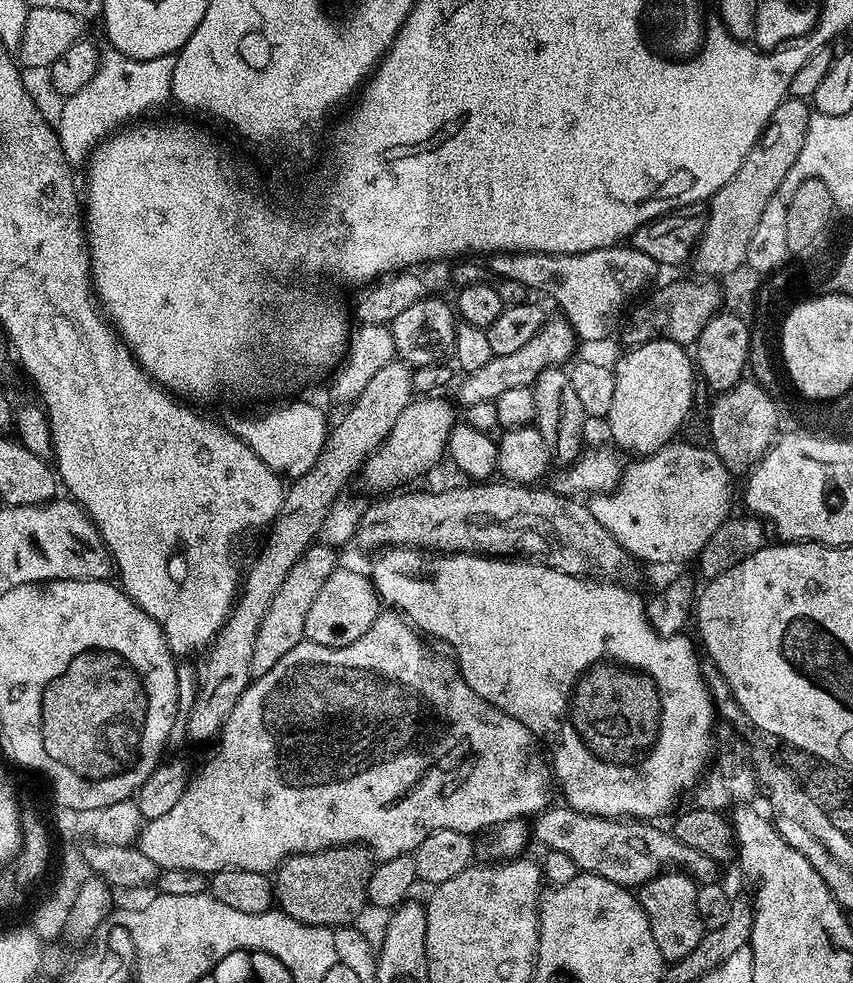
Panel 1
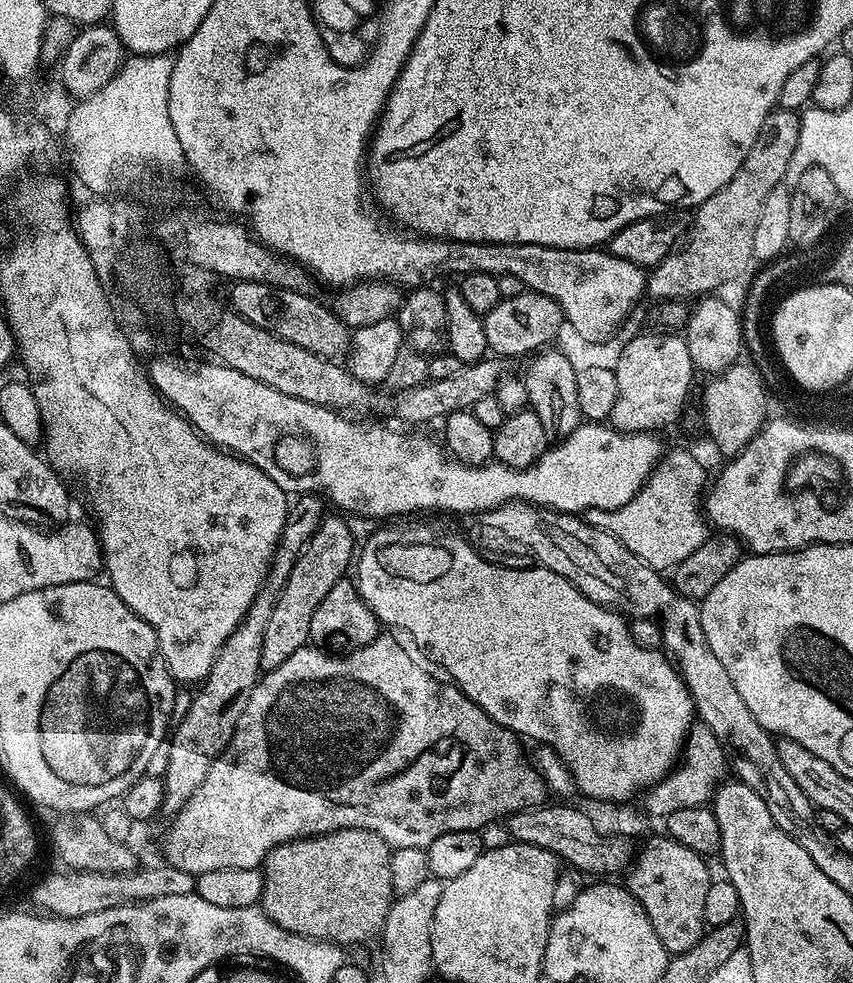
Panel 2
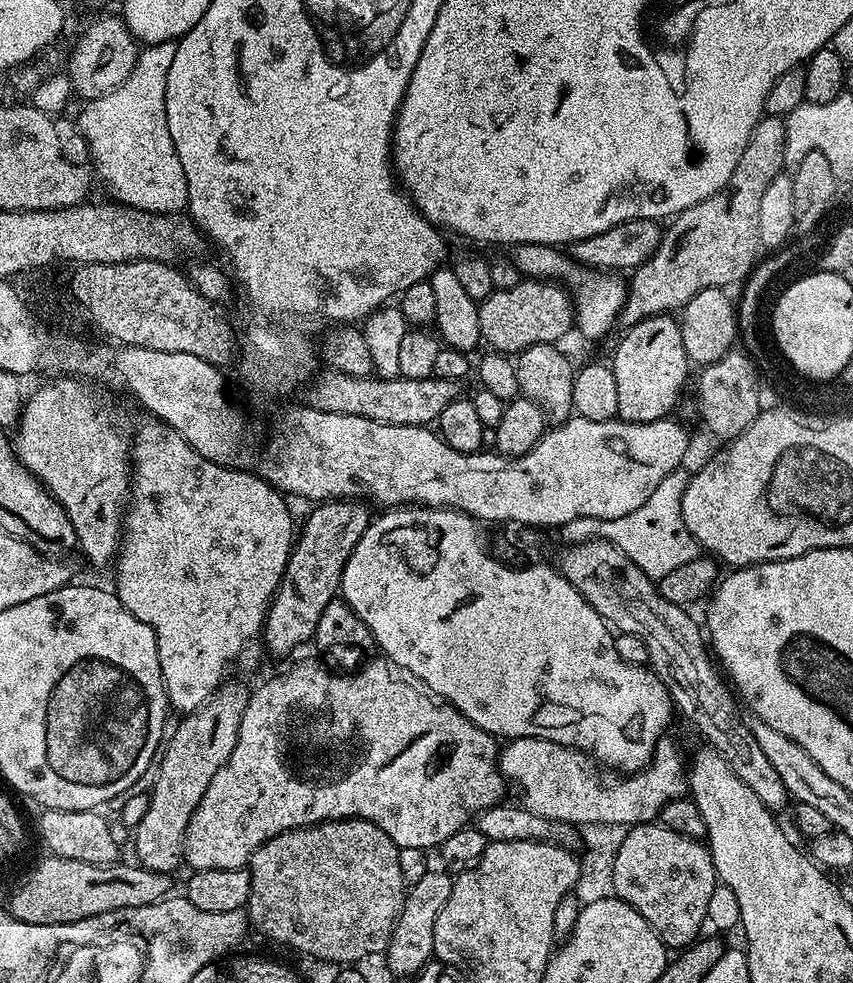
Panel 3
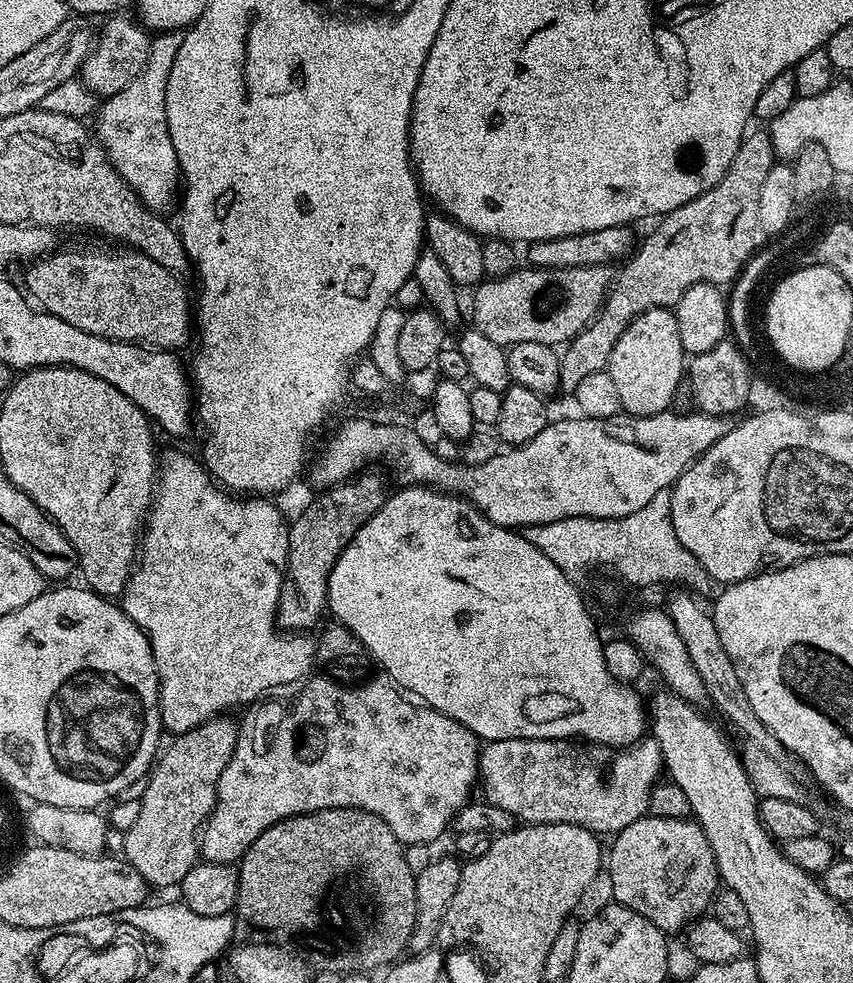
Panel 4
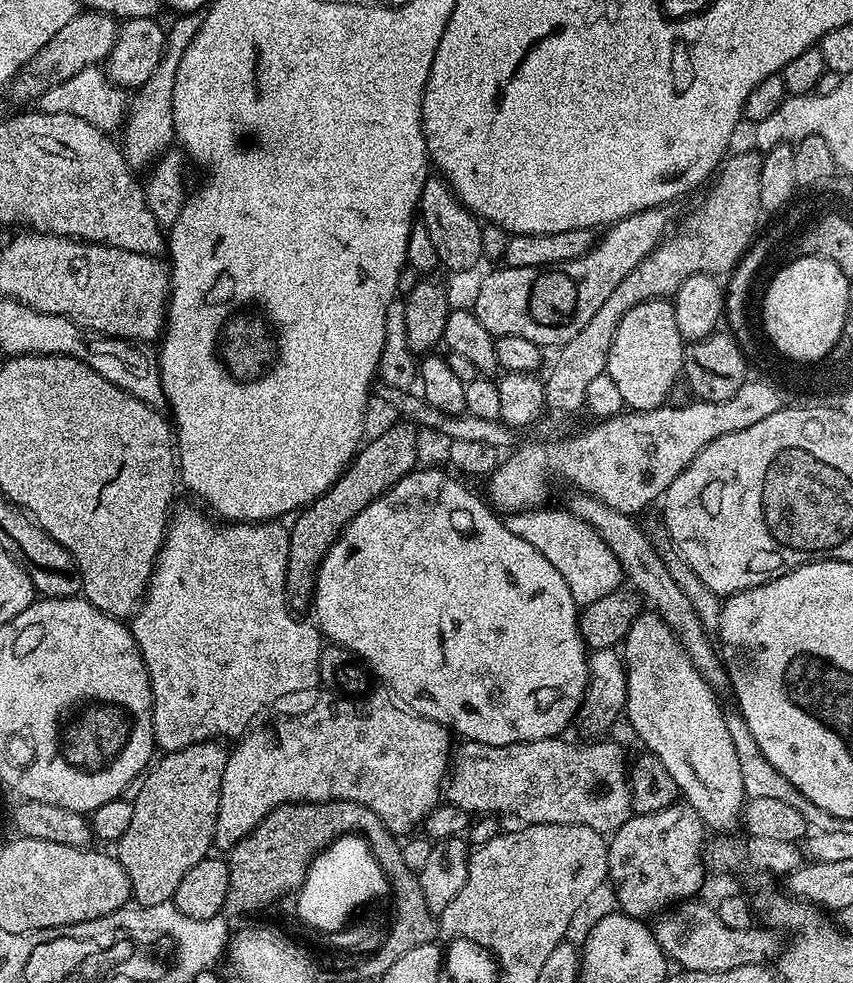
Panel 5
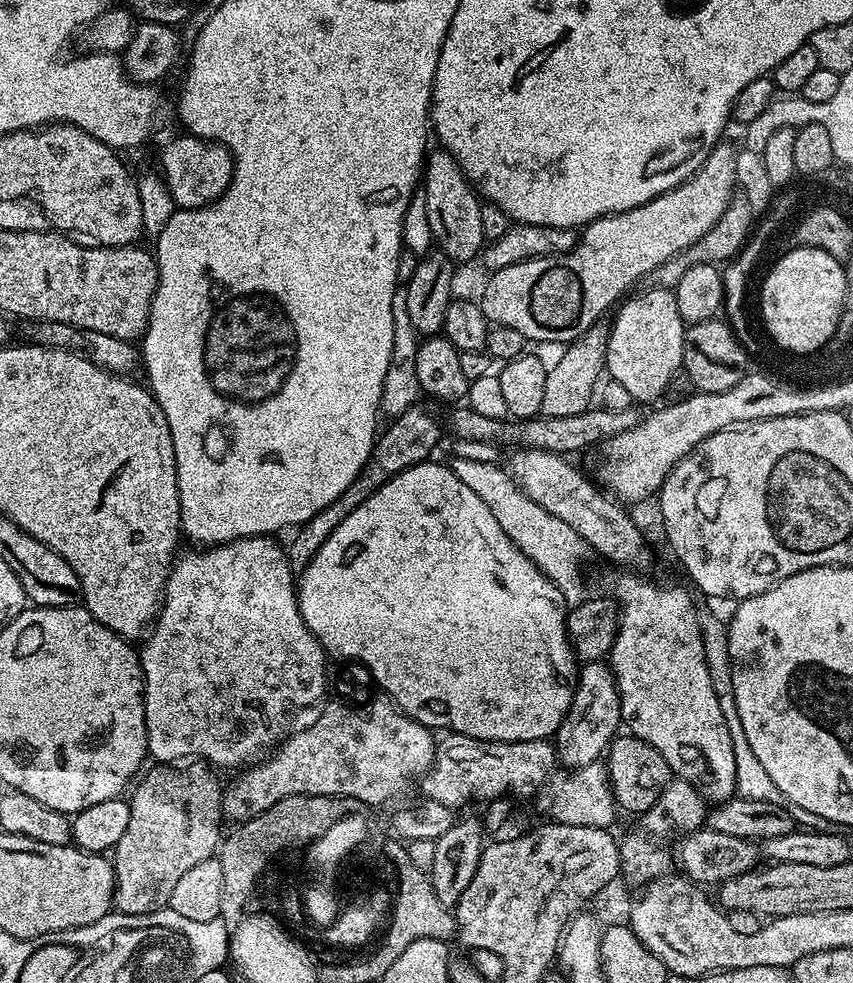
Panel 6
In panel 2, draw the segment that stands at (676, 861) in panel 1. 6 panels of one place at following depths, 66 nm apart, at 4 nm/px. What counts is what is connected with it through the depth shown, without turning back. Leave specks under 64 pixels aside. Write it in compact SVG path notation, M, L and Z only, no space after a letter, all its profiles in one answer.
M566 802L543 804L514 812L505 821L513 841L550 850L567 867L581 874L589 872L592 878L608 878L611 872L623 873L634 859L634 844L627 835L603 836L592 828L590 818L579 807L570 808Z

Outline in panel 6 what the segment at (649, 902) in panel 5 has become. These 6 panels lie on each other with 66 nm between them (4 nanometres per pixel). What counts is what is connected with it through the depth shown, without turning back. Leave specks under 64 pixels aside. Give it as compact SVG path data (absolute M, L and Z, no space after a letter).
M679 778L669 779L668 785L658 794L658 802L650 810L646 810L639 817L640 824L648 832L632 832L625 840L619 841L620 845L620 876L628 886L643 886L651 880L659 880L673 871L674 856L668 852L652 836L661 836L668 840L687 836L688 833L699 829L706 820L706 801L700 791L690 782Z

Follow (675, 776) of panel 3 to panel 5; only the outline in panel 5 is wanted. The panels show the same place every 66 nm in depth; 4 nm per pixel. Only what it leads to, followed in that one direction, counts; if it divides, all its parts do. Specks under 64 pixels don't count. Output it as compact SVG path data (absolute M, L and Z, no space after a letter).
M559 736L549 740L521 740L506 746L486 746L464 740L461 748L450 756L447 803L471 814L505 812L508 816L517 816L524 824L584 825L600 835L611 835L633 815L626 756L616 743L607 740L594 740L588 746L580 746L564 739Z

